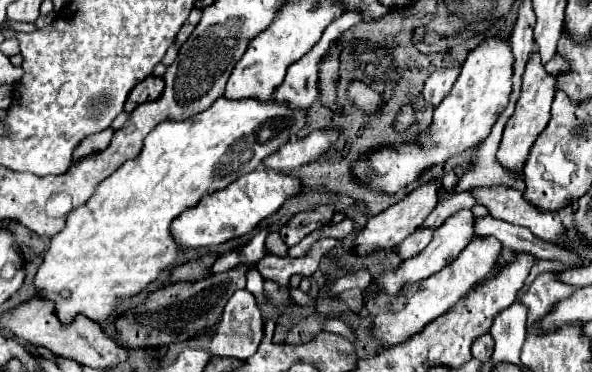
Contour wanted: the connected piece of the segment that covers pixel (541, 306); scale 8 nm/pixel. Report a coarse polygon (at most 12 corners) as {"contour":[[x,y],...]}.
{"contour":[[541,274],[523,296],[527,326],[535,326],[555,302],[575,288],[555,274]]}

